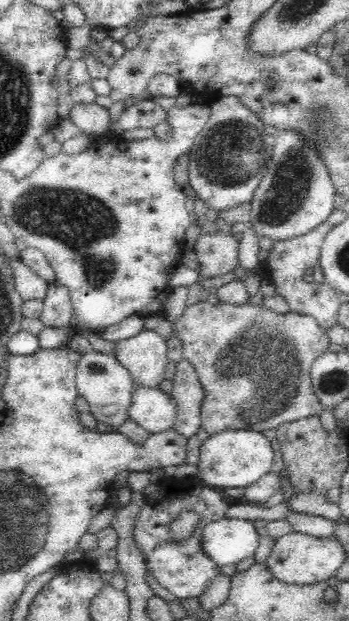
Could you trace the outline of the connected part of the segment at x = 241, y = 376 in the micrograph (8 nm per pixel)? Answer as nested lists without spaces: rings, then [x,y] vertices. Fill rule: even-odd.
[[[205,297],[195,305],[187,306],[175,320],[177,338],[181,340],[184,358],[195,370],[206,397],[201,405],[201,428],[209,436],[228,430],[263,432],[277,430],[282,424],[307,417],[320,416],[325,407],[313,392],[311,365],[331,347],[326,330],[310,315],[294,311],[279,314],[255,301],[241,305],[211,304]]]

